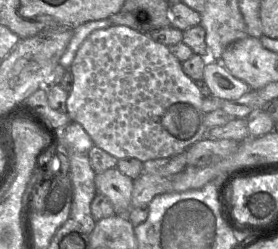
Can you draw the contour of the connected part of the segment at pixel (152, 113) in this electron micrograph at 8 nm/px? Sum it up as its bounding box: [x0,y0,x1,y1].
[66,25,208,163]

